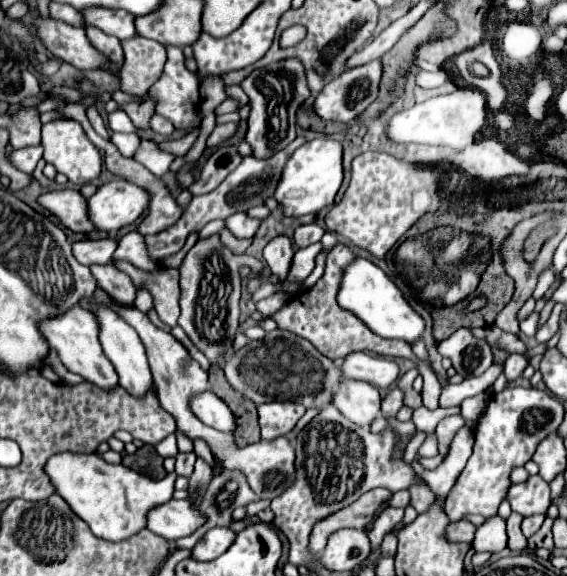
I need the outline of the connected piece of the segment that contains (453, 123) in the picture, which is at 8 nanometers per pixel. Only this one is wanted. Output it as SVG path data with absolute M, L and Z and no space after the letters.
M444 71L415 73L417 88L414 107L398 111L386 127L386 137L394 143L410 143L428 148L433 159L441 159L462 150L486 123L486 99L476 88L460 88Z

